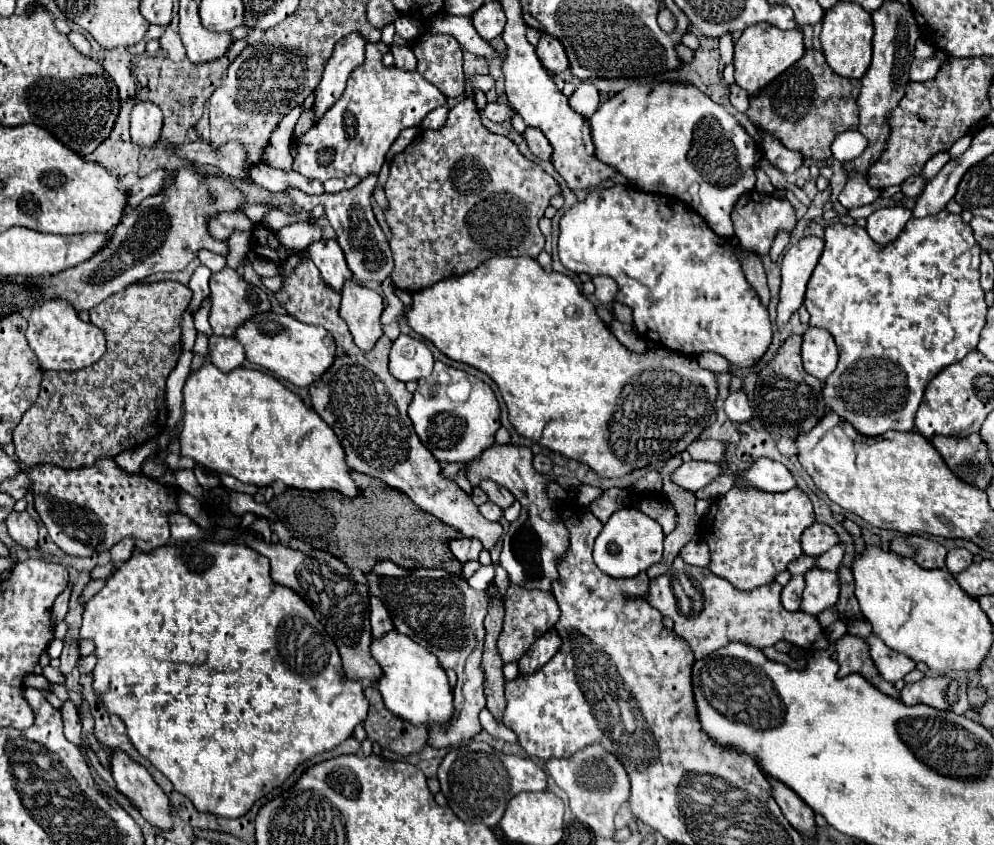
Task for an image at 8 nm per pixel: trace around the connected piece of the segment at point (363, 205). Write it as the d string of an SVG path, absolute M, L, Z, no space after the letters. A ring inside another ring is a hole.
M372 173L366 179L362 179L360 185L356 185L354 189L348 189L344 193L330 193L330 195L324 193L324 195L310 196L298 189L286 191L292 197L293 203L298 205L300 209L310 211L310 207L318 205L318 203L322 203L326 207L326 217L330 219L330 223L338 235L338 245L342 247L342 251L346 251L348 265L350 265L354 279L358 283L364 283L364 281L382 283L394 269L390 245L388 245L388 241L386 241L386 237L384 237L384 233L382 233L382 229L380 229L380 225L372 213L372 207L370 207L372 189L376 183L378 183L378 175Z

